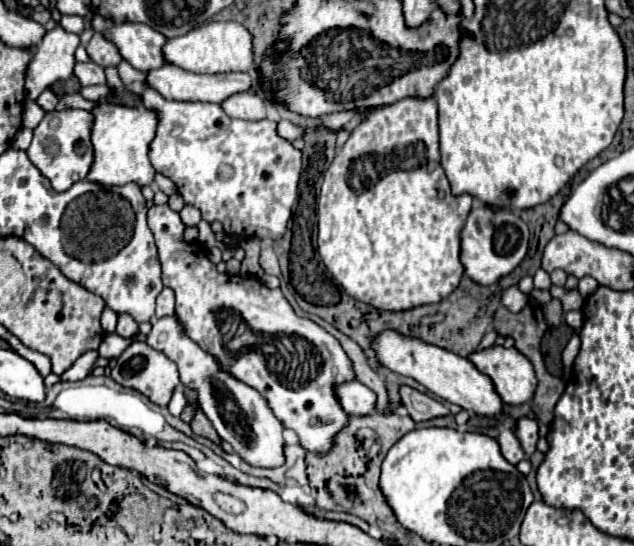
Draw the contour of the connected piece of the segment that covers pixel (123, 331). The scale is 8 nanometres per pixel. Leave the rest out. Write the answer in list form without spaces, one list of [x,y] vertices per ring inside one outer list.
[[[121,313],[119,319],[117,319],[117,333],[119,333],[121,337],[137,335],[137,321],[135,321],[131,315]]]

